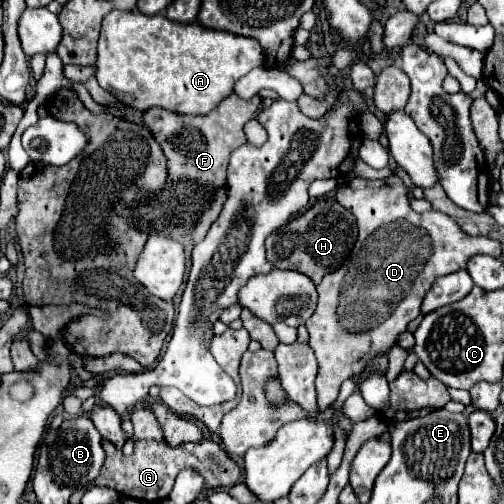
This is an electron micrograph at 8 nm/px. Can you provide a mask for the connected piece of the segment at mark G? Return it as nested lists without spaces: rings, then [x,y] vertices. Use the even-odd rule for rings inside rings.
[[[137,408],[131,412],[131,422],[135,426],[135,450],[131,456],[125,456],[117,446],[103,439],[102,446],[107,452],[105,466],[101,474],[91,482],[91,486],[107,486],[119,492],[127,498],[147,500],[147,502],[163,502],[177,478],[177,474],[185,468],[197,470],[205,478],[207,490],[219,490],[219,488],[231,488],[241,478],[241,468],[235,464],[235,460],[213,440],[199,440],[199,442],[185,442],[185,446],[169,448],[165,446],[165,438],[161,434],[161,426],[155,418],[155,414],[149,408]]]

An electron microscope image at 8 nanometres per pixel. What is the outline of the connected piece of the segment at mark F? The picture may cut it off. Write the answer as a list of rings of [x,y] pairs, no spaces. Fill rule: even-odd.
[[[227,96],[213,112],[205,116],[185,116],[185,114],[151,108],[143,114],[143,120],[153,132],[157,144],[161,146],[167,158],[171,180],[197,182],[203,188],[203,192],[209,194],[225,184],[229,154],[247,142],[243,134],[243,126],[245,122],[257,118],[259,108],[261,108],[259,96],[253,96],[249,100],[243,100],[239,96]]]

